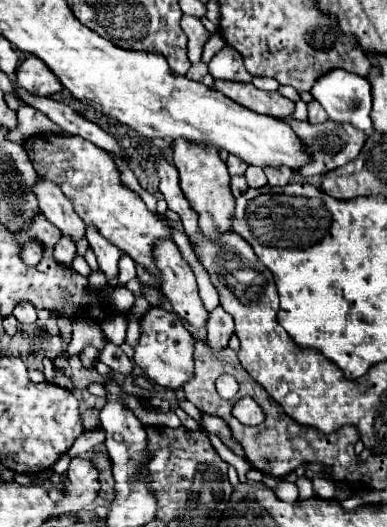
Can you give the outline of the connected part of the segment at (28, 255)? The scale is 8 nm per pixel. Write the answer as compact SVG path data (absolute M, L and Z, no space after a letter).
M29 241L29 243L23 245L23 261L25 261L27 265L39 263L41 253L43 253L43 247L41 247L41 243L37 243L37 241Z

